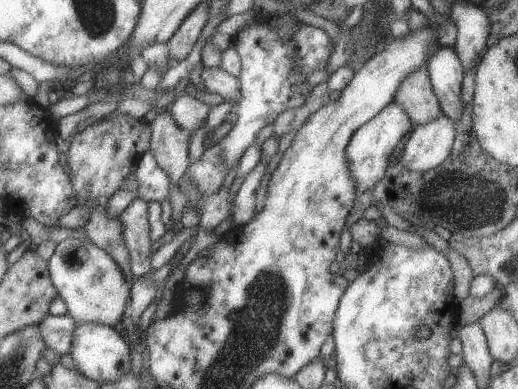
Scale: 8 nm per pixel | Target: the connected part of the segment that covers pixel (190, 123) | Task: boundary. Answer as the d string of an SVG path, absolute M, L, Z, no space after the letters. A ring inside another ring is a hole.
M183 93L176 95L169 113L179 127L188 131L200 129L207 120L211 106Z

